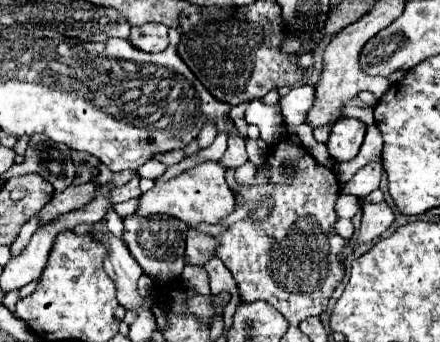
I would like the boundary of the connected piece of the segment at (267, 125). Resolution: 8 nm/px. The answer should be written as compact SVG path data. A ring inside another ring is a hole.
M253 100L245 112L247 124L257 124L261 130L261 140L275 144L281 138L281 132L285 132L285 126L281 124L281 110L277 106L265 106L261 100Z

